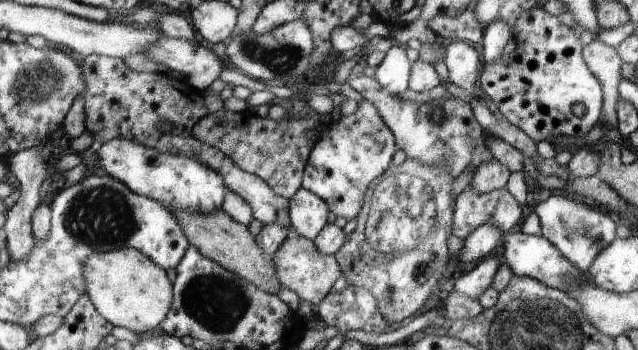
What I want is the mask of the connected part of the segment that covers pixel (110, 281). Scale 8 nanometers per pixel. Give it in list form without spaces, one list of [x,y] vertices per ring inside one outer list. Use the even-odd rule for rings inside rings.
[[[134,248],[94,252],[85,261],[83,276],[86,280],[86,294],[94,302],[95,308],[112,322],[112,325],[145,334],[162,325],[162,321],[171,311],[174,283],[170,281],[162,266],[156,265],[151,258]]]

